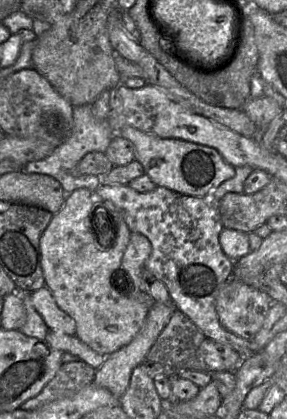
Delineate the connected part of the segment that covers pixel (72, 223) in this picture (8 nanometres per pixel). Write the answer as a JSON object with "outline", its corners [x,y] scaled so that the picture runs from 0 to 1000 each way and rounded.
{"outline":[[[275,449],[247,458],[230,470],[213,501],[185,511],[136,575],[157,683],[174,690],[199,728],[258,761],[261,800],[328,838],[362,850],[404,840],[470,807],[523,737],[509,718],[467,711],[456,699],[439,699],[439,671],[418,649],[453,556],[429,506],[394,484],[345,475],[324,453]]]}

